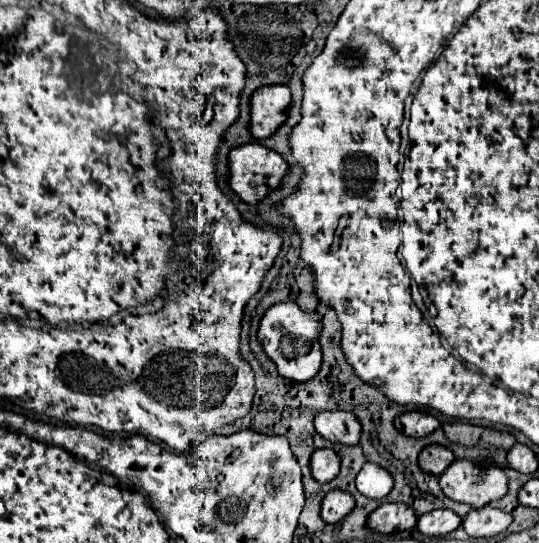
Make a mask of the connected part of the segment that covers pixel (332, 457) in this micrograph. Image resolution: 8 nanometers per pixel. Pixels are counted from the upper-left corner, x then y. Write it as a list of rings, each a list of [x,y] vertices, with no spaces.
[[[321,448],[311,456],[311,472],[317,482],[331,482],[339,474],[339,456],[331,448]]]

